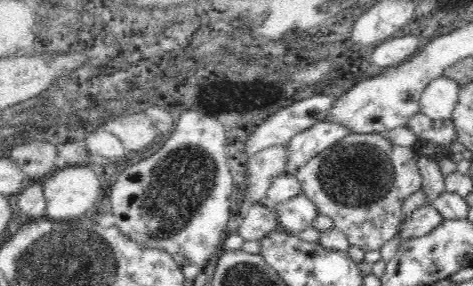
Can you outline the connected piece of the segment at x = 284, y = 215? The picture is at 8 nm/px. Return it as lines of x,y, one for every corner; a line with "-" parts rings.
303,193
281,201
273,209
276,210
280,224
293,235
312,227
314,218
319,214
316,204

